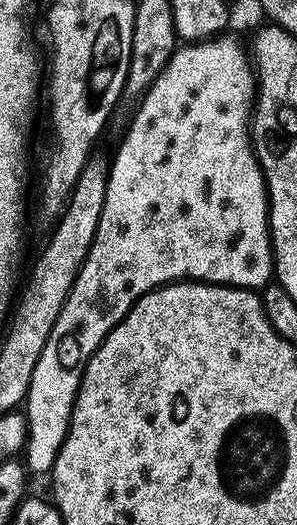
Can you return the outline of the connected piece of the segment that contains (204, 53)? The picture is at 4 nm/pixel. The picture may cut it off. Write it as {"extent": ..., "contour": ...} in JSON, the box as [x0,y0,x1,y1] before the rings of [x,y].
{"extent":[22,33,274,476],"contour":[[[221,33],[215,38],[204,40],[204,42],[189,42],[187,45],[177,46],[176,52],[170,57],[170,61],[162,69],[162,73],[152,82],[151,87],[144,93],[143,97],[139,100],[140,108],[136,111],[136,116],[132,119],[132,124],[128,127],[128,132],[124,135],[124,140],[120,143],[120,148],[116,151],[116,156],[111,156],[110,166],[108,169],[108,184],[106,185],[106,205],[102,205],[102,217],[98,217],[98,229],[94,233],[94,241],[90,245],[90,253],[86,253],[86,261],[80,267],[78,277],[74,281],[74,285],[70,289],[70,293],[66,297],[66,301],[62,305],[62,313],[58,313],[58,321],[54,321],[54,329],[50,329],[50,337],[46,337],[46,345],[42,349],[42,357],[38,357],[38,365],[34,365],[34,377],[30,377],[30,389],[28,390],[28,398],[23,404],[22,411],[26,416],[26,422],[28,424],[28,438],[24,445],[22,452],[23,458],[26,460],[26,467],[29,472],[32,471],[36,475],[47,476],[51,472],[52,467],[56,464],[56,458],[58,453],[62,449],[62,445],[66,441],[66,433],[68,432],[68,426],[72,420],[72,410],[76,404],[76,394],[80,388],[80,382],[84,376],[84,370],[88,364],[88,358],[96,352],[98,345],[102,345],[102,341],[108,334],[110,334],[119,323],[126,317],[126,313],[130,313],[130,309],[135,305],[141,297],[148,291],[154,290],[156,287],[163,287],[169,283],[179,283],[181,281],[195,281],[198,283],[218,283],[225,287],[247,287],[249,289],[263,289],[268,286],[270,280],[274,275],[274,260],[272,257],[272,236],[268,229],[268,186],[264,184],[264,170],[260,168],[260,162],[256,160],[256,153],[252,149],[252,136],[250,134],[250,120],[252,117],[252,109],[256,102],[256,72],[254,70],[254,64],[250,58],[249,52],[235,39],[231,33]]]}

